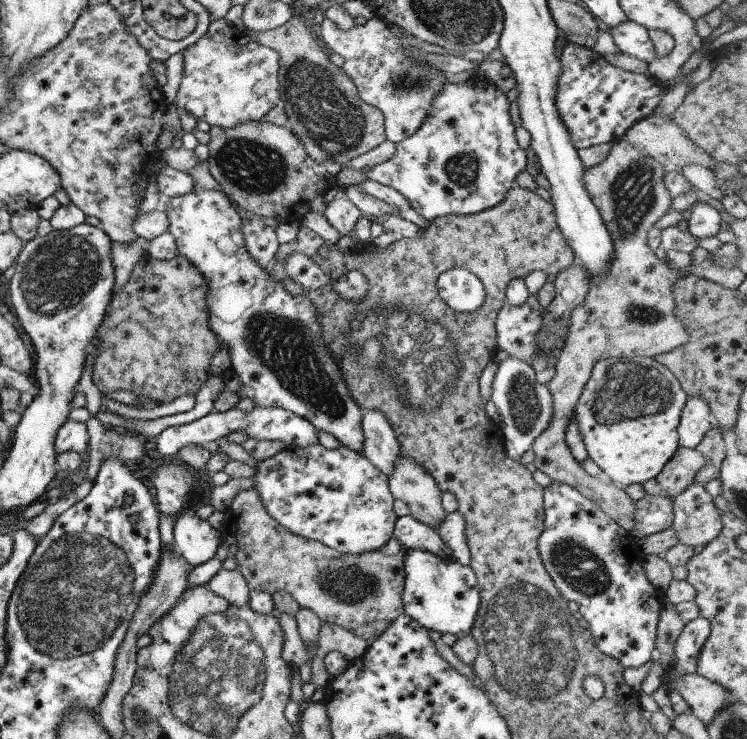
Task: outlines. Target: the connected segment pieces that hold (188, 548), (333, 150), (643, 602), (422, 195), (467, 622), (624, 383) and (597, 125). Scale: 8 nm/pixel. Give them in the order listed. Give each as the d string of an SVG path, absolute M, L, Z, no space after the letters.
M192 509L179 513L172 533L172 550L194 567L212 558L221 542L219 531L197 517Z
M291 15L284 24L274 29L246 31L246 34L253 42L269 47L278 54L279 98L288 118L287 126L298 138L298 142L301 142L305 152L317 163L329 160L341 167L348 166L352 158L386 140L383 115L374 106L365 104L345 71L329 61L329 57L313 37L312 27L302 17Z
M551 481L549 486L542 489L542 503L544 508L543 530L538 536L536 549L544 569L554 582L555 588L561 593L561 596L565 601L573 600L573 602L577 604L579 614L581 614L582 618L585 619L585 622L589 624L587 630L592 634L595 646L599 649L599 652L602 652L605 656L614 658L624 669L639 668L649 661L651 656L655 656L654 642L656 637L656 626L660 610L666 605L666 601L668 600L665 597L665 592L653 587L645 577L639 541L632 534L623 530L615 521L612 521L611 518L600 509L600 506L595 501L584 497L578 490L575 490L575 487L568 485L567 483Z
M475 76L464 83L450 83L448 80L445 80L441 90L432 98L428 106L428 113L422 120L422 123L416 128L416 131L394 144L395 150L389 160L372 166L364 172L367 179L377 181L396 190L403 198L406 198L410 208L419 214L419 216L423 216L429 223L434 218L445 215L472 215L499 204L506 197L507 191L516 185L514 182L515 176L525 170L525 151L517 145L514 130L515 127L509 119L509 103L505 97L505 92L499 91L493 83Z
M405 549L403 572L401 604L405 615L424 629L436 630L441 635L446 632L457 637L469 634L480 596L475 575L468 565L424 550Z
M629 357L629 358L606 358L598 360L591 369L587 382L583 385L583 390L574 406L574 416L581 433L581 438L586 450L587 456L607 474L610 481L618 484L623 488L637 482L643 484L645 481L652 479L659 474L659 471L665 466L665 463L673 456L673 453L679 447L677 425L680 419L680 412L685 404L687 396L683 392L682 386L677 382L672 372L669 372L661 363L657 362L654 357Z
M567 42L562 46L560 71L555 83L554 105L560 121L567 131L570 143L576 149L584 149L601 143L611 143L621 139L625 131L638 120L649 117L654 112L657 102L667 88L646 74L630 73L607 63L592 49Z

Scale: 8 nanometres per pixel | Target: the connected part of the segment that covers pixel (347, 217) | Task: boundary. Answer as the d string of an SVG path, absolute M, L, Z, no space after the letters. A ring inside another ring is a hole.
M338 195L326 204L323 216L325 220L338 232L340 237L353 232L355 222L361 217L360 210L345 196Z

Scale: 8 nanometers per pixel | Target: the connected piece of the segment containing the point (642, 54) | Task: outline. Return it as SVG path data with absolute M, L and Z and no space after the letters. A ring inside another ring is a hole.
M625 19L614 27L607 29L619 53L647 63L655 59L653 45L649 40L647 30L636 22Z

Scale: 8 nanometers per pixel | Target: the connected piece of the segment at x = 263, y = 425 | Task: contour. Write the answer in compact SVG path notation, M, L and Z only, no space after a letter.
M230 407L225 411L211 410L204 417L185 423L173 425L161 431L155 440L157 452L163 456L175 456L178 450L186 444L203 445L211 440L217 441L222 436L227 436L233 431L243 431L249 438L257 441L279 441L284 442L286 447L290 444L301 446L304 449L309 444L317 444L316 428L300 416L291 414L281 407L255 407L249 412L240 411L238 408Z

